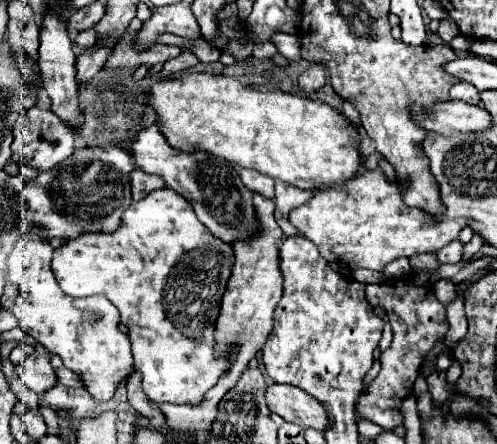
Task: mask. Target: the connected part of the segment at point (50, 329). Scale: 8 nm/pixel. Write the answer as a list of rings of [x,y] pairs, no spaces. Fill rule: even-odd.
[[[33,227],[15,247],[15,251],[9,257],[9,283],[13,283],[17,287],[17,299],[11,307],[11,313],[15,315],[15,319],[19,321],[21,329],[35,337],[45,349],[49,349],[49,353],[57,353],[63,359],[63,365],[71,371],[75,371],[79,375],[79,379],[83,381],[85,389],[99,401],[111,399],[117,385],[133,371],[133,363],[131,363],[131,343],[127,339],[125,333],[121,333],[117,329],[119,325],[119,309],[115,307],[115,315],[103,315],[107,311],[105,299],[85,299],[85,307],[79,307],[77,301],[69,295],[65,295],[59,287],[59,281],[55,279],[53,271],[51,271],[51,257],[53,257],[53,247],[51,243],[43,237],[43,227]]]

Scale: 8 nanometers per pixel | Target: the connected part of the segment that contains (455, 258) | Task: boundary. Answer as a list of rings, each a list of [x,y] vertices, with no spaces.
[[[459,239],[451,241],[447,247],[439,249],[437,251],[437,257],[439,257],[439,263],[459,263],[463,259],[463,243]]]

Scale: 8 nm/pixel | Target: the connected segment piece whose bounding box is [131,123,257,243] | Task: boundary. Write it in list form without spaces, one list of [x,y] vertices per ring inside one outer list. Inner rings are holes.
[[[153,123],[151,127],[139,131],[135,141],[131,143],[131,151],[135,167],[145,173],[161,175],[167,187],[179,191],[179,195],[191,201],[199,221],[205,223],[215,237],[223,239],[225,243],[233,243],[235,239],[245,239],[257,231],[255,211],[251,203],[253,193],[241,183],[235,167],[223,157],[205,151],[185,153],[171,147],[159,129],[159,123]]]

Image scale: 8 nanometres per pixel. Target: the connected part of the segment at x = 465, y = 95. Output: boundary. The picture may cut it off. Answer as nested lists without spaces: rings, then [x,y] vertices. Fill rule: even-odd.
[[[459,81],[451,87],[451,99],[461,99],[465,103],[471,103],[471,105],[479,105],[479,91],[467,83],[467,81]]]

